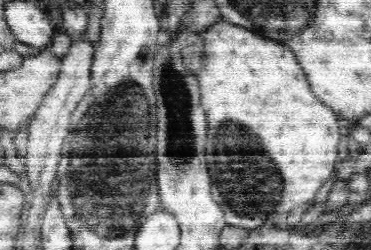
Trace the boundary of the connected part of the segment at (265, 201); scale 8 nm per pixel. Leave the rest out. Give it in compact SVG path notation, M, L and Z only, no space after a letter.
M217 22L213 27L210 27L205 31L204 37L204 52L203 62L200 70L197 72L199 85L201 86L201 103L203 108L207 110L206 117L209 120L208 124L208 148L207 148L207 162L209 162L209 174L211 174L211 192L213 192L213 198L215 202L221 202L225 208L229 208L229 212L225 210L224 222L225 225L231 228L239 229L253 229L257 225L267 222L276 216L285 216L295 206L307 203L312 200L317 194L317 190L323 186L323 183L331 176L334 171L333 166L337 162L337 146L339 140L341 140L341 132L339 125L337 125L338 118L335 117L335 113L325 106L322 102L319 102L313 92L309 90L309 84L305 80L305 74L299 66L299 62L295 60L293 52L289 52L285 46L281 44L275 44L271 40L263 40L255 34L251 34L249 30L243 30L243 28L235 28L227 22Z

